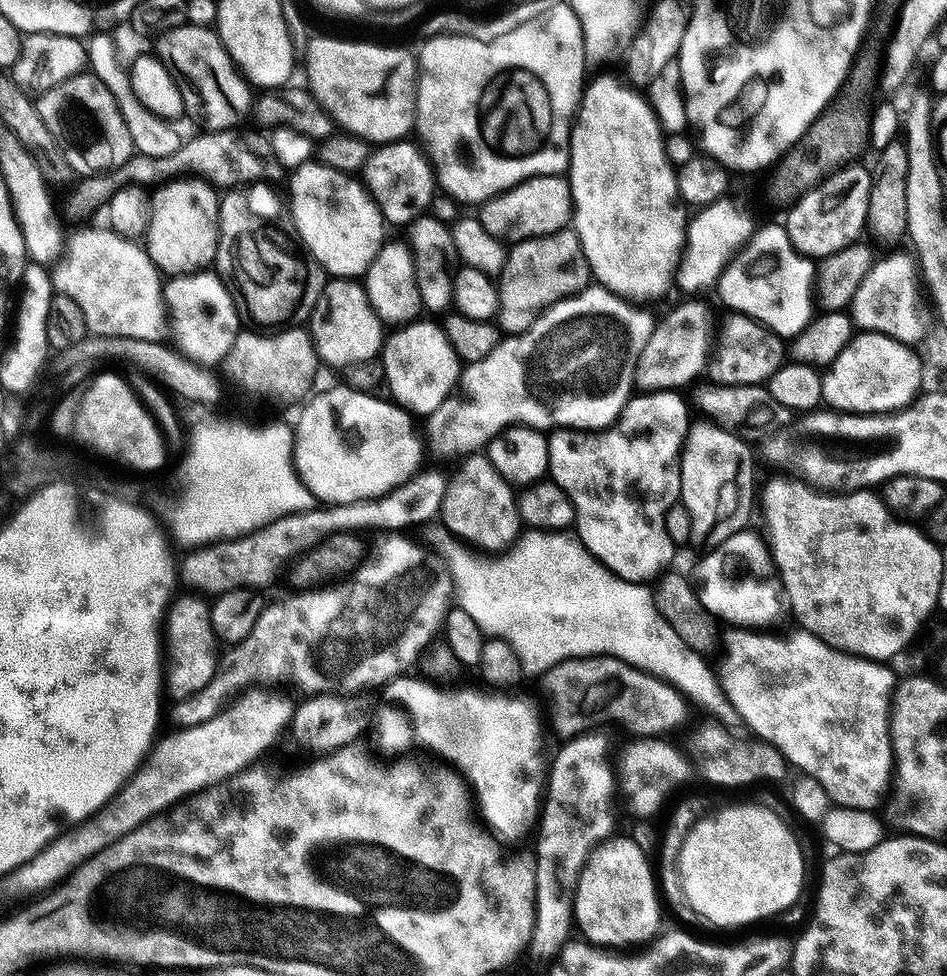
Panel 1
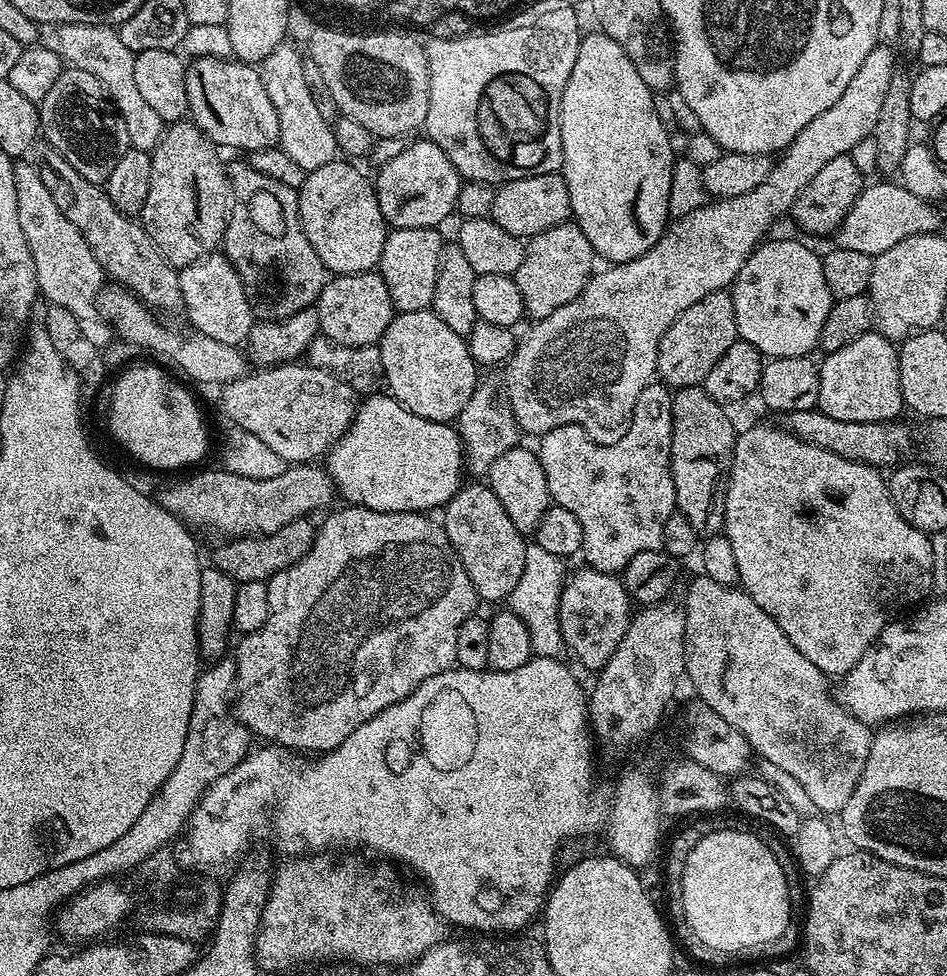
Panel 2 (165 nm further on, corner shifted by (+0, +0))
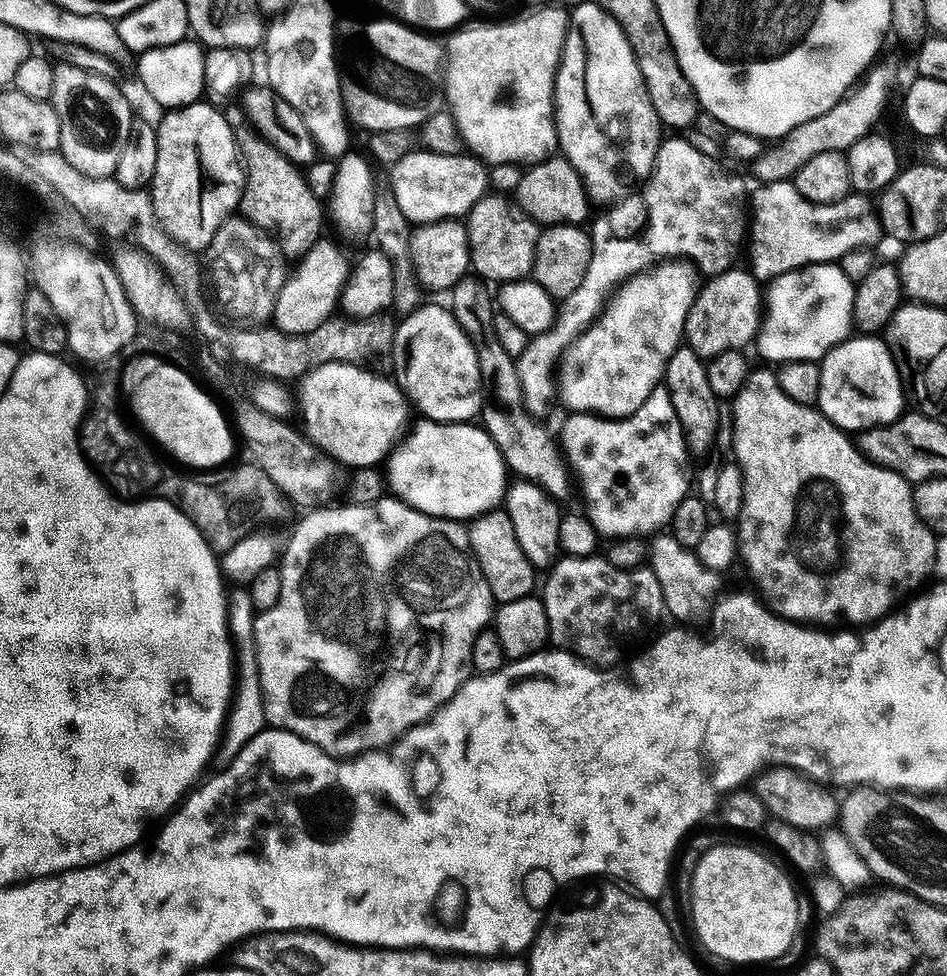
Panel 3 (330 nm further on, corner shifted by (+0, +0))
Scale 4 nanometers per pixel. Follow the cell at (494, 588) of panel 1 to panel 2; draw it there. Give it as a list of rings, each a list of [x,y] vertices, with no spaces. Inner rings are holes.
[[[529,547],[524,559],[522,578],[518,578],[518,586],[506,599],[507,607],[522,622],[526,622],[526,630],[530,630],[530,642],[536,656],[559,657],[562,652],[560,638],[560,592],[566,583],[565,561],[561,557],[548,553],[546,550]]]

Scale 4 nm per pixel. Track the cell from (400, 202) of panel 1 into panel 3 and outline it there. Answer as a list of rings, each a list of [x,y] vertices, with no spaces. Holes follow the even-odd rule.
[[[413,150],[406,154],[406,158],[391,165],[390,172],[390,196],[398,202],[408,221],[416,226],[467,217],[474,202],[489,191],[488,168],[483,160],[471,154],[447,156]]]

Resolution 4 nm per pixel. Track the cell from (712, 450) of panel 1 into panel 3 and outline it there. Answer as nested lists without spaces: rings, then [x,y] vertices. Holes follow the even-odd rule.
[[[687,346],[677,348],[676,353],[664,371],[663,387],[668,389],[670,402],[674,402],[674,410],[678,414],[678,422],[682,422],[684,441],[693,457],[704,456],[716,444],[716,431],[720,428],[721,401],[710,390],[710,378],[705,361],[694,350]]]

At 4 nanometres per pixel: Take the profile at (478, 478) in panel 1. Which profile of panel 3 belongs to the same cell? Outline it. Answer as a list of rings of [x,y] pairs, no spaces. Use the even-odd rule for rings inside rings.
[[[503,510],[484,512],[467,525],[468,537],[474,558],[486,578],[492,591],[492,599],[497,605],[514,602],[514,598],[526,598],[533,595],[538,584],[538,572],[533,568],[530,558],[522,554],[518,538],[514,535],[514,526],[510,514]]]

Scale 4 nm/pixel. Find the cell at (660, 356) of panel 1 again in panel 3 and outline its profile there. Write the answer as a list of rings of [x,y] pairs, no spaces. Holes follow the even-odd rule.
[[[740,266],[727,268],[725,272],[705,279],[697,291],[696,301],[690,306],[690,314],[686,314],[684,323],[684,340],[687,347],[694,350],[701,358],[711,358],[723,352],[739,352],[747,349],[755,341],[756,333],[760,330],[762,319],[762,284],[752,273]]]

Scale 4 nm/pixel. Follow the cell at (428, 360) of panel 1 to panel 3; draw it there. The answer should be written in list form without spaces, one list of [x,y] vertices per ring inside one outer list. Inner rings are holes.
[[[421,303],[419,307],[409,311],[404,321],[396,324],[394,334],[394,350],[392,351],[392,372],[398,387],[404,391],[409,405],[420,411],[425,420],[437,420],[443,424],[463,424],[472,422],[481,415],[486,393],[480,380],[478,370],[478,354],[474,354],[474,346],[470,338],[458,326],[451,311],[440,304]]]

